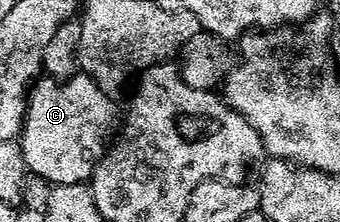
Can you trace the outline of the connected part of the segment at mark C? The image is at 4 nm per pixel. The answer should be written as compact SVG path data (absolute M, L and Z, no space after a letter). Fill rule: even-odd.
M87 73L61 80L41 77L29 91L20 133L27 169L53 185L85 183L105 155L116 114L113 102L113 97Z

